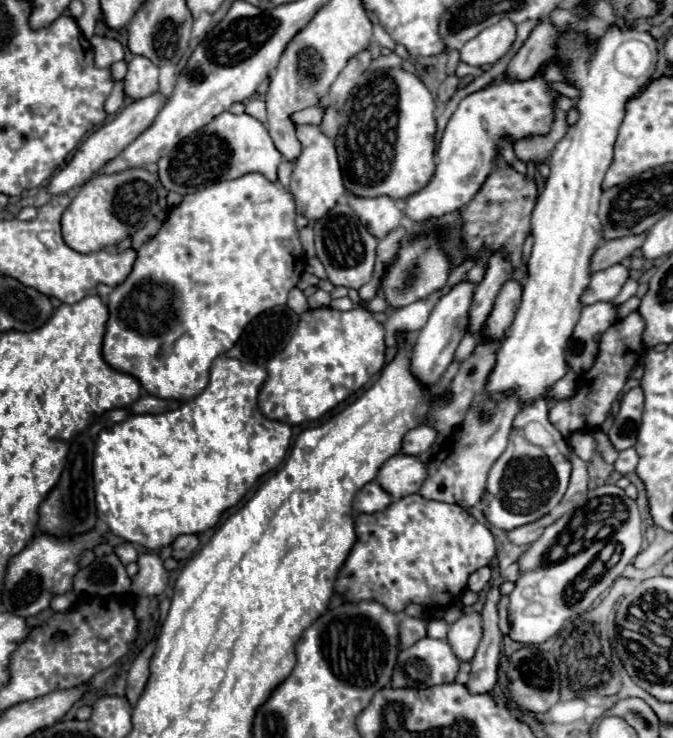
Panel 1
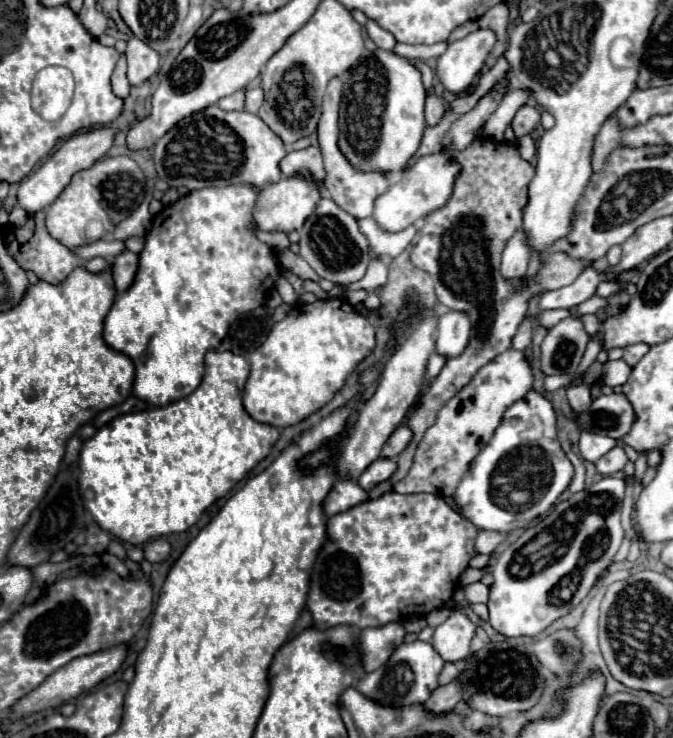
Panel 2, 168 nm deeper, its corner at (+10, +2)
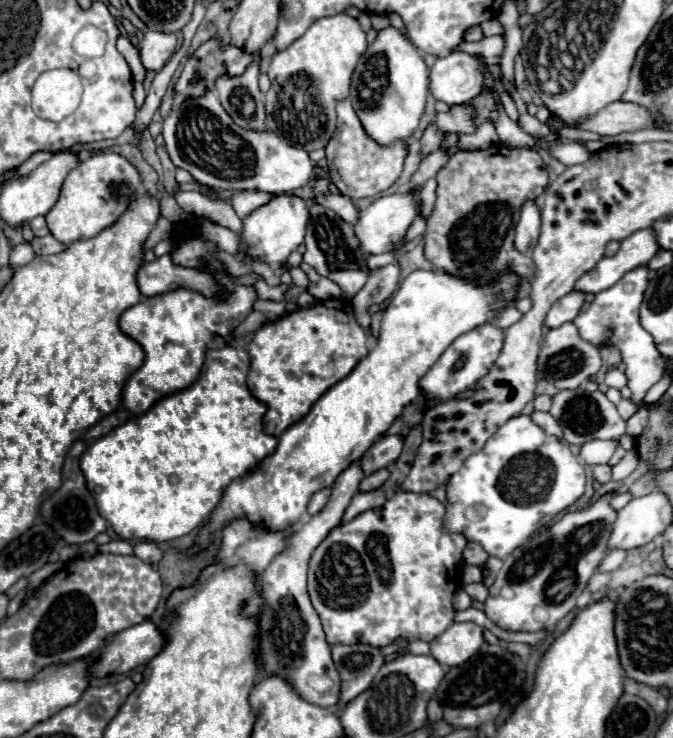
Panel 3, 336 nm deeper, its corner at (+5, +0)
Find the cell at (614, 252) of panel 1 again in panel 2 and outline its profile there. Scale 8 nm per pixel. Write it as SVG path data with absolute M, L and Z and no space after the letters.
M475 138L465 150L453 152L453 158L463 166L459 178L455 180L453 194L449 202L425 216L421 238L411 252L411 260L417 268L427 270L435 282L435 294L441 304L451 310L463 310L469 314L473 322L473 332L469 346L457 358L449 358L439 372L439 376L429 384L415 408L407 418L407 426L413 430L411 444L397 458L397 472L391 480L379 484L369 498L381 496L389 490L397 480L405 478L409 466L413 464L413 454L417 444L421 442L425 430L433 426L437 420L437 410L453 398L463 386L471 382L471 378L481 370L481 366L489 364L497 354L503 354L511 348L511 338L527 314L527 302L533 294L545 290L557 290L571 284L587 266L585 262L573 262L573 258L565 258L565 254L547 256L545 264L541 264L535 284L527 284L521 292L521 282L509 282L499 274L501 254L505 250L505 242L513 238L513 234L521 228L521 210L527 202L527 186L535 174L533 166L525 162L513 144L495 142L491 138Z

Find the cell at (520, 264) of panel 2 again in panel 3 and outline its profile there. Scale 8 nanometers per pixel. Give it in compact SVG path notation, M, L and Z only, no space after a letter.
M526 200L522 204L520 222L516 226L516 248L524 252L526 248L534 246L540 236L540 208L534 200Z

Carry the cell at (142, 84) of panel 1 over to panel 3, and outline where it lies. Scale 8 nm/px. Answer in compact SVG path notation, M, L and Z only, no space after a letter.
M154 30L146 32L144 42L140 46L140 54L146 70L150 72L160 70L168 62L168 58L176 52L176 44L178 44L178 36L174 32L170 34L154 32Z

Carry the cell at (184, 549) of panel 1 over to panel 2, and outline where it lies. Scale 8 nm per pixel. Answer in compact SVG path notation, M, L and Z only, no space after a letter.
M157 538L153 542L147 544L145 548L145 558L153 564L153 562L163 562L171 552L171 544L165 538Z

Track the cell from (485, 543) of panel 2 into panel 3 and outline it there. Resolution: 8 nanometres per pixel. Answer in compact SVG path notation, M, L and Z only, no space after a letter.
M468 542L464 552L462 552L462 564L464 566L484 566L486 558L488 558L486 550L474 542Z

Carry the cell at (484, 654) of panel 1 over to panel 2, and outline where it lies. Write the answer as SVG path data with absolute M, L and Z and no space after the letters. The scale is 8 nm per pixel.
M457 678L457 680L449 682L449 684L445 684L445 686L435 688L433 694L431 694L431 698L429 698L423 706L425 706L427 710L439 714L439 712L453 710L455 704L457 704L461 698L463 698L463 694L461 694L461 680Z

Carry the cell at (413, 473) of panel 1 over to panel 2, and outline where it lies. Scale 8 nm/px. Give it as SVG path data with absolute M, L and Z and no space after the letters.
M377 458L373 464L369 464L363 474L357 478L359 486L365 490L365 492L371 492L379 482L385 482L389 480L397 470L397 464L389 458Z

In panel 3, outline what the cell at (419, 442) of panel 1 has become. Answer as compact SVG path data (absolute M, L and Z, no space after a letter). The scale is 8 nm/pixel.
M382 436L380 440L376 440L368 448L368 452L360 458L360 468L362 468L364 476L370 476L372 472L376 472L380 468L388 468L390 464L396 462L400 452L402 452L402 438Z

